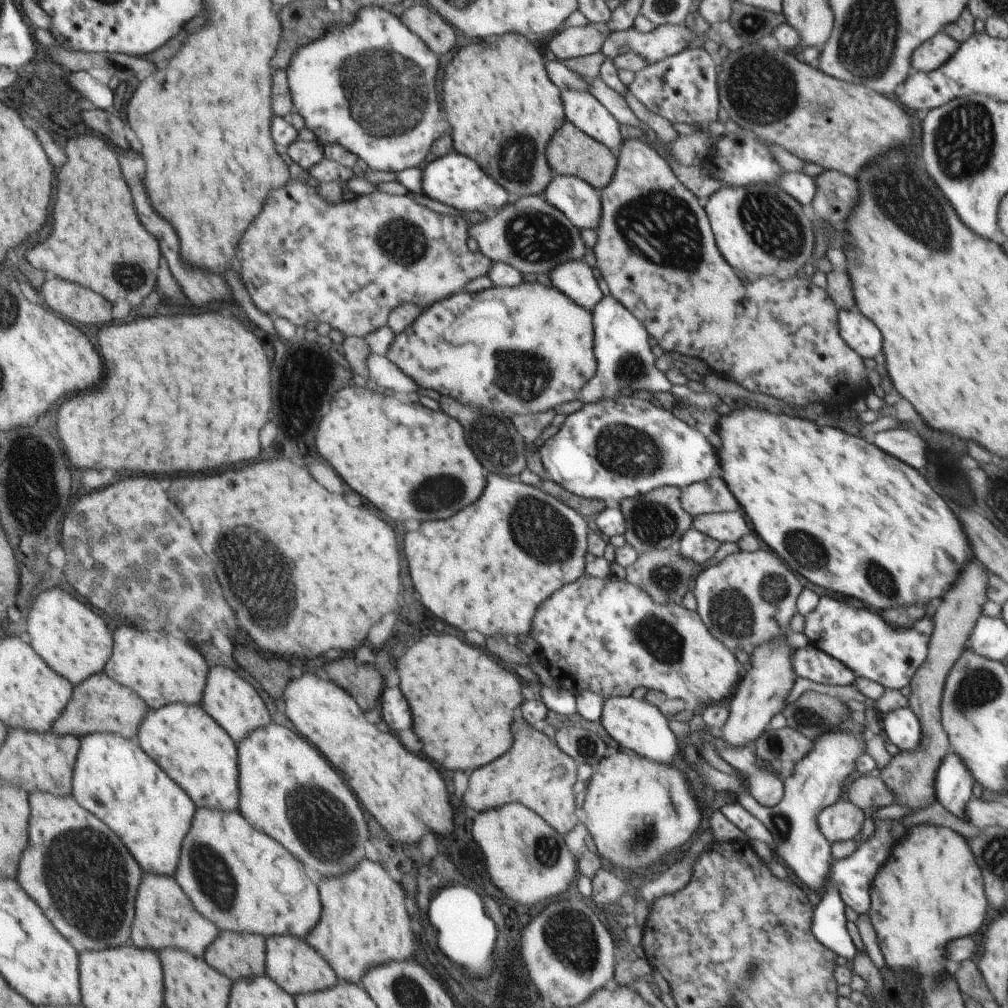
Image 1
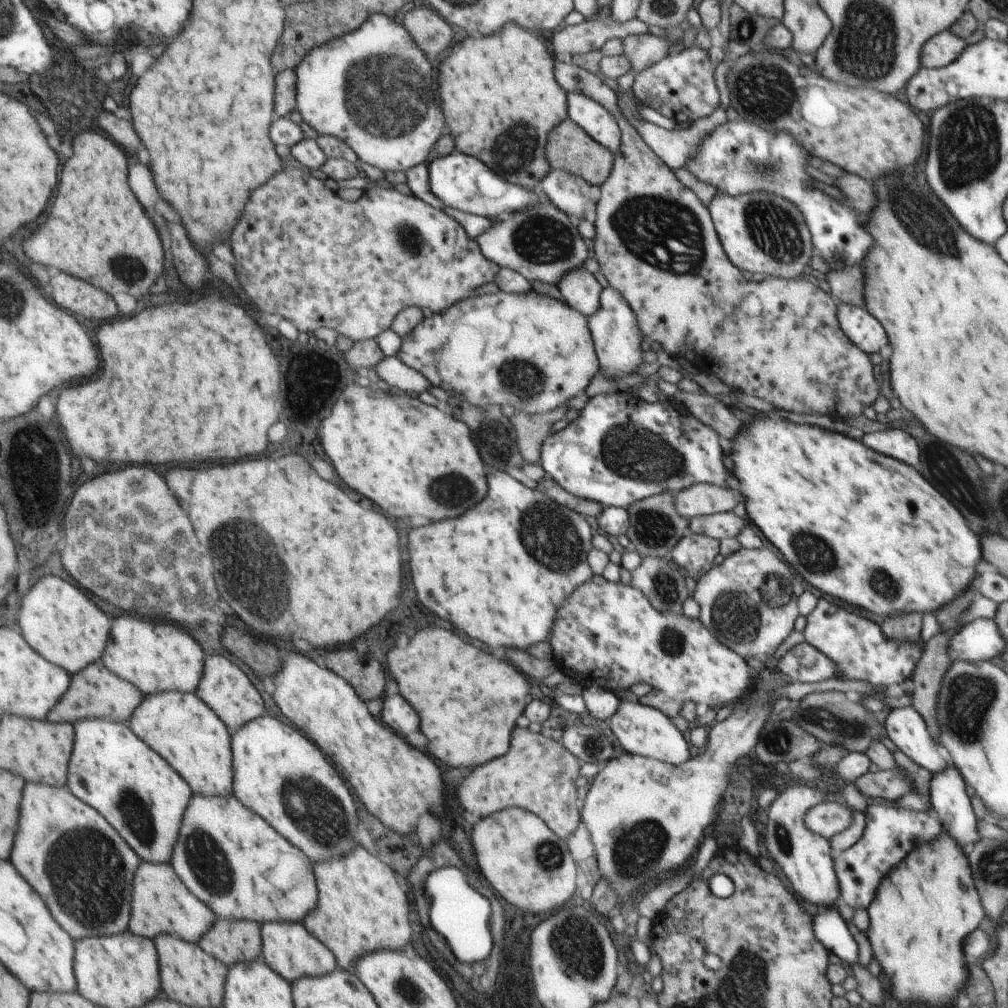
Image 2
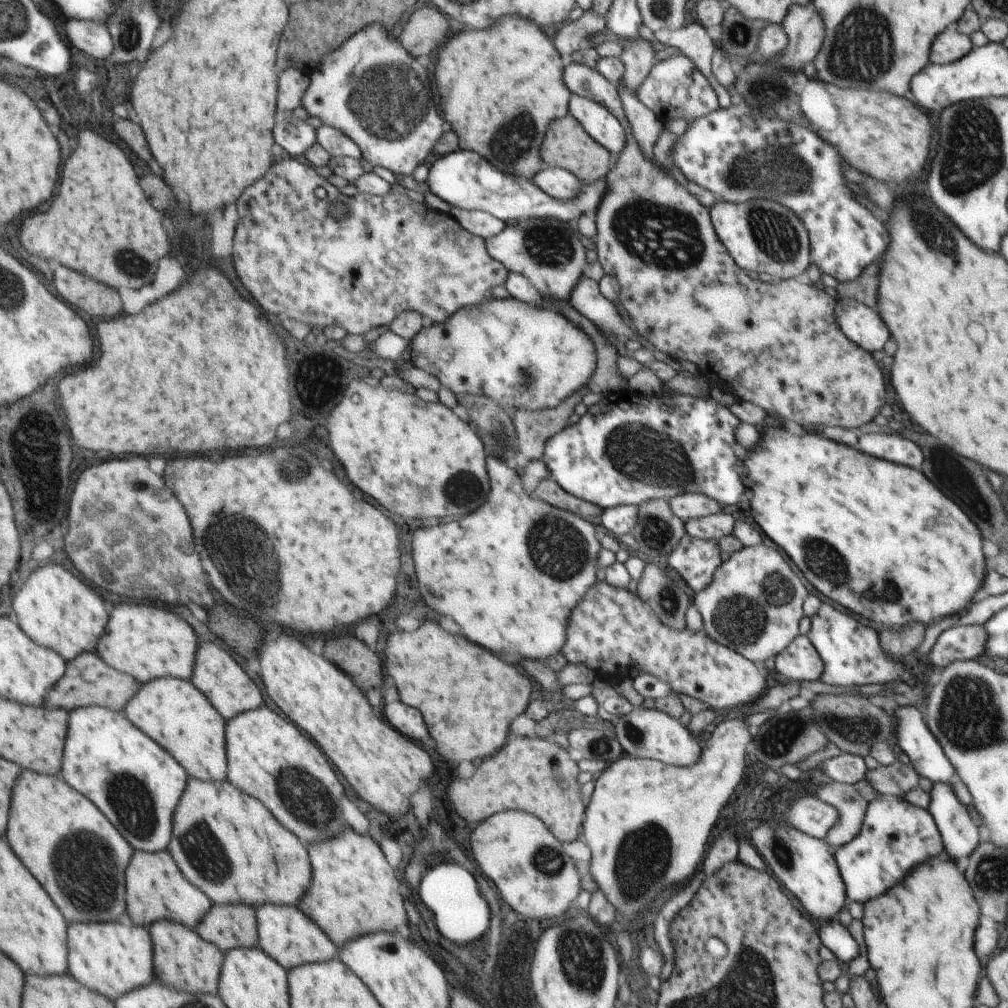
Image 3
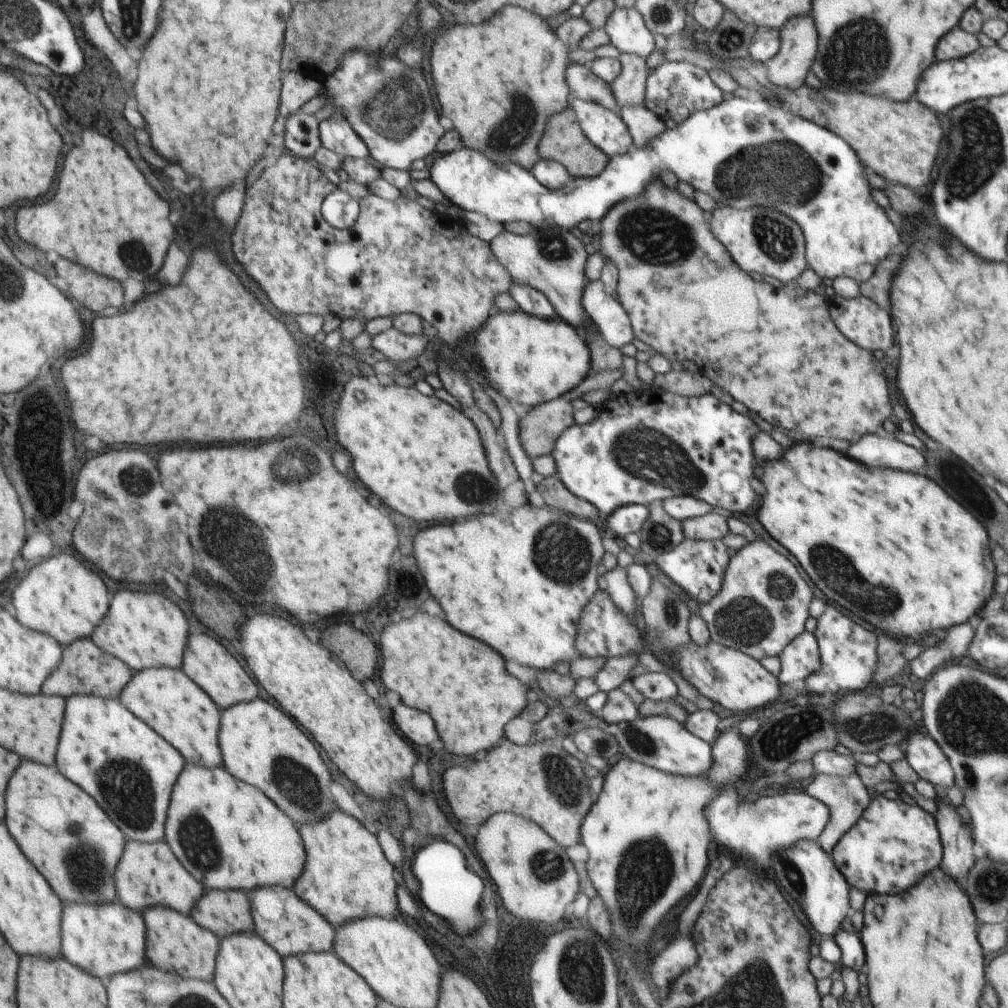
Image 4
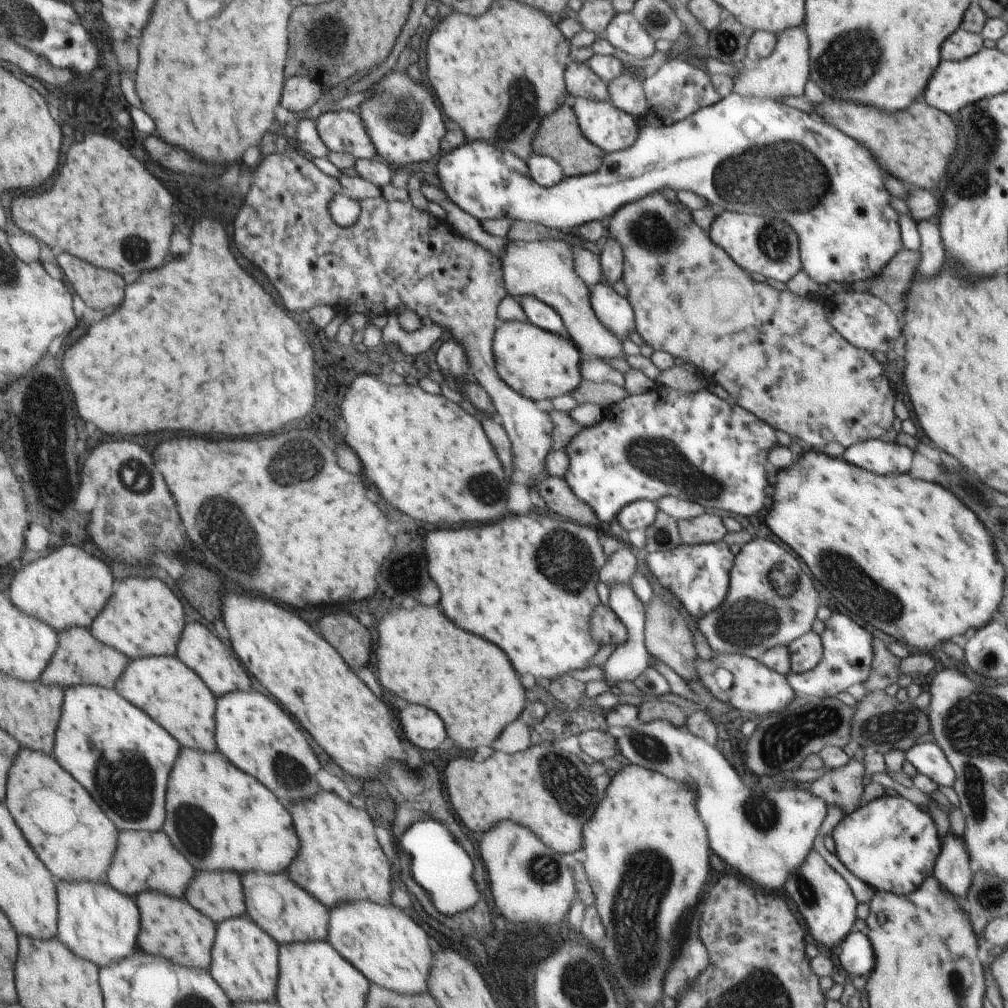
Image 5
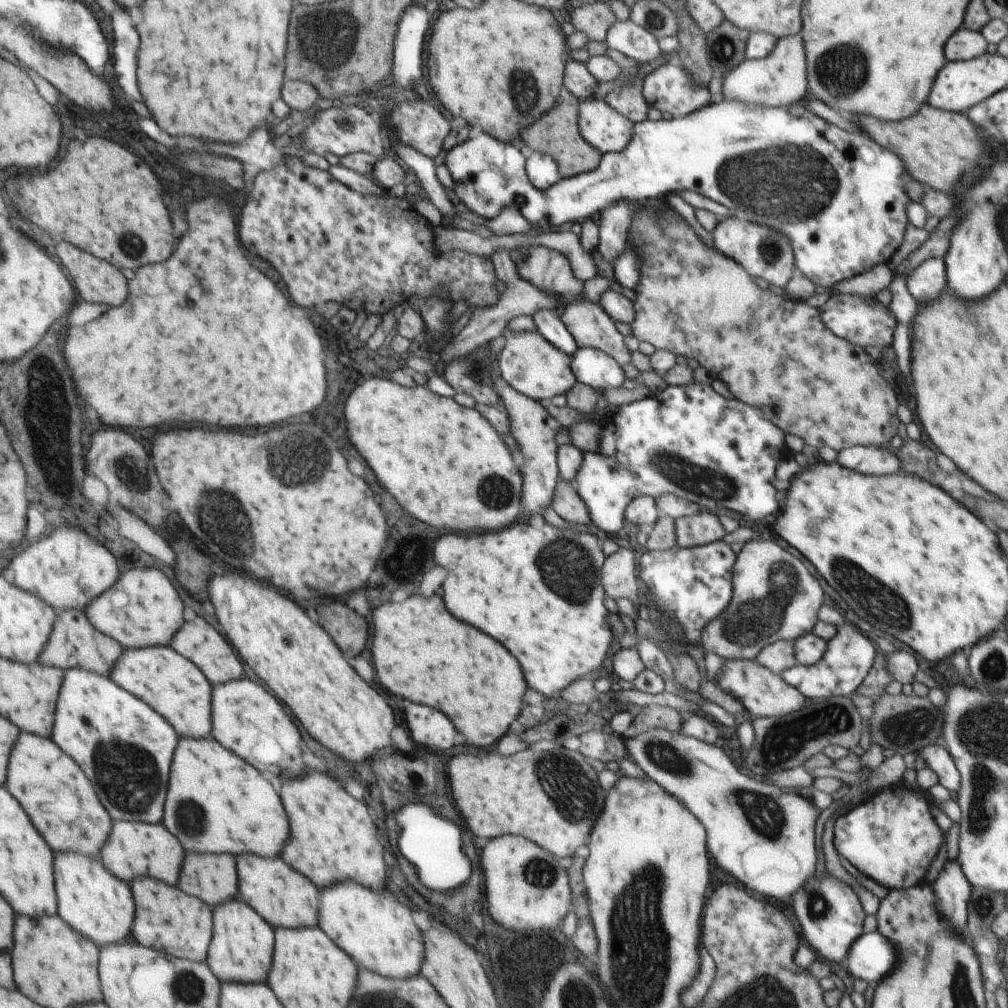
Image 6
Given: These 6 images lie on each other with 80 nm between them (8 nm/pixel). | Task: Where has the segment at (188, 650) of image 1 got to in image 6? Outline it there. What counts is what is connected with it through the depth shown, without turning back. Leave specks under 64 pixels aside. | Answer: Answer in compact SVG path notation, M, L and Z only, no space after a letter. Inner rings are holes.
M136 566L121 573L120 578L103 595L97 596L87 612L94 626L118 641L124 649L170 647L177 630L185 623L184 604L164 573L157 569Z

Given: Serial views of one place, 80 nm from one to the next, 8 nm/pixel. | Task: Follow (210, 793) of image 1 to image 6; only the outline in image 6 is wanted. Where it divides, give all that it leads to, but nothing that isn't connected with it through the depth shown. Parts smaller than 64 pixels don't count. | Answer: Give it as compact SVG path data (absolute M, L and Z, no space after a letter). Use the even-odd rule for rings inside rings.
M146 647L143 649L124 649L123 655L117 660L111 676L120 680L120 686L136 696L144 696L144 700L156 709L162 716L168 716L172 728L180 737L194 737L204 739L211 734L211 702L213 686L208 682L204 673L184 655L176 652L172 647Z

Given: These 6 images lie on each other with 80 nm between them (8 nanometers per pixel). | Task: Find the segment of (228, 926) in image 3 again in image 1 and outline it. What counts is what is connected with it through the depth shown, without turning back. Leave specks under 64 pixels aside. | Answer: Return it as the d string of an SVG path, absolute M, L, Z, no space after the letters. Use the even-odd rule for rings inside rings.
M220 931L211 946L203 959L231 982L265 976L264 937Z

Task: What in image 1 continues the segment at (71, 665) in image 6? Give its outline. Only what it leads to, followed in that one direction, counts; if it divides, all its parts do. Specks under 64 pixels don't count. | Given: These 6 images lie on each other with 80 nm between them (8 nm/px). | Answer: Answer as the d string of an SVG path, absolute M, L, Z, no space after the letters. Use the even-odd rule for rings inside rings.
M106 673L92 675L73 687L71 700L52 730L59 737L83 737L92 733L112 733L125 739L136 740L143 720L147 718L147 704L139 693L118 684Z

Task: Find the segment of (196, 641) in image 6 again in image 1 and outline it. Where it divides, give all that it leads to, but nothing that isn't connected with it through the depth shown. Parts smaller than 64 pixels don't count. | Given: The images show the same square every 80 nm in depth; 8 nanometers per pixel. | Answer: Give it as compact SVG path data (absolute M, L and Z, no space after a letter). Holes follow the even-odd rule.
M217 666L209 670L201 707L219 724L235 744L242 743L252 731L270 724L270 714L258 692L232 669Z

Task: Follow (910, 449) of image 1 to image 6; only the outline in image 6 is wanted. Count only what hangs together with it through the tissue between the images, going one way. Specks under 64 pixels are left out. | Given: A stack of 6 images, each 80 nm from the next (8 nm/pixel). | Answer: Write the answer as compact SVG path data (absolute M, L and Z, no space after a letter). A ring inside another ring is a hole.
M854 445L842 449L838 462L850 470L870 476L902 472L902 460L889 447Z

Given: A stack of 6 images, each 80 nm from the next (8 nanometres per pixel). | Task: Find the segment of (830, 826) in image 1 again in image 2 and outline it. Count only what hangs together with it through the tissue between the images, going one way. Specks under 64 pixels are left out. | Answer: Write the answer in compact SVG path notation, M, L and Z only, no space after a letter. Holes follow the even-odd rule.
M829 799L809 809L805 816L805 825L808 825L812 832L830 840L834 835L846 830L852 819L853 812L845 801Z

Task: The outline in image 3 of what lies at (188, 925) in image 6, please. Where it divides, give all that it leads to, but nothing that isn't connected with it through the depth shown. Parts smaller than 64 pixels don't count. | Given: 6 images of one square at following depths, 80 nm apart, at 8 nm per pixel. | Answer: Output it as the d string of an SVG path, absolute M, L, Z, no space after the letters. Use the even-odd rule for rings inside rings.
M159 921L148 931L153 942L156 979L191 995L218 996L223 954L213 944L202 940L195 930L170 921Z

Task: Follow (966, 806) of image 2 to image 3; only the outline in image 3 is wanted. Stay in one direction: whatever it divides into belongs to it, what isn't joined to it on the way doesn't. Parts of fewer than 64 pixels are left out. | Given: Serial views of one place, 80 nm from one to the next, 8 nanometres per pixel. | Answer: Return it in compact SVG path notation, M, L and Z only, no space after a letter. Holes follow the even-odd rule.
M936 782L930 793L928 810L940 831L944 848L952 860L966 858L982 841L982 830L970 818L966 805L962 804L952 786Z

